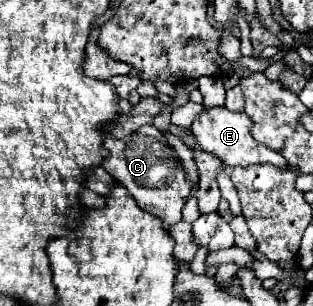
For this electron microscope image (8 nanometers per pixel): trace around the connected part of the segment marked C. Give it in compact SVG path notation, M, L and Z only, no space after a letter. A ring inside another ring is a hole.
M141 127L137 133L125 139L107 137L105 149L109 149L111 155L103 167L127 187L127 191L141 205L141 209L147 209L149 213L163 219L167 227L181 221L181 209L185 199L189 197L191 185L185 181L183 165L177 159L175 149L167 143L167 137L157 127Z

